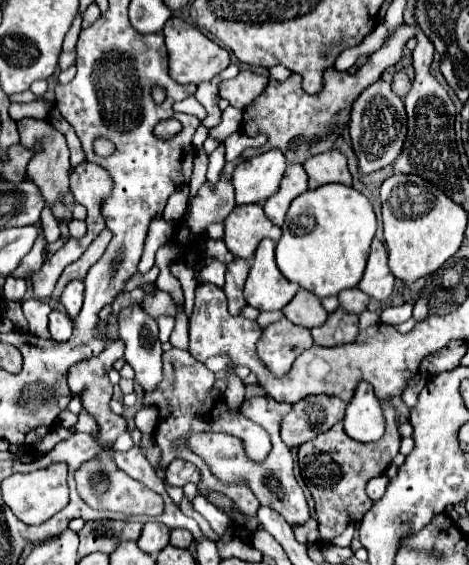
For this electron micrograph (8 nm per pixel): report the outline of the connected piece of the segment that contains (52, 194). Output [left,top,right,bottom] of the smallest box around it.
[17,119,69,207]

